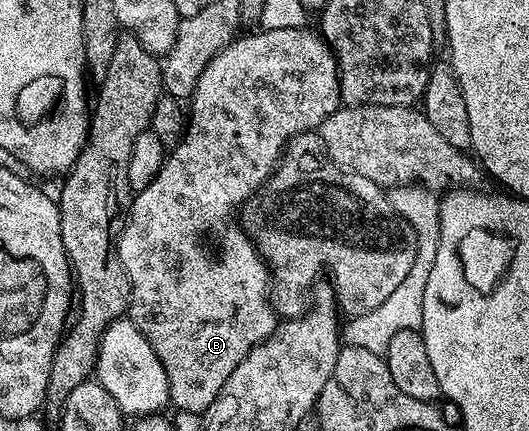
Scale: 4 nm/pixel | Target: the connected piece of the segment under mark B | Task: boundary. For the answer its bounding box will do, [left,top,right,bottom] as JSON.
[116,27,340,413]

